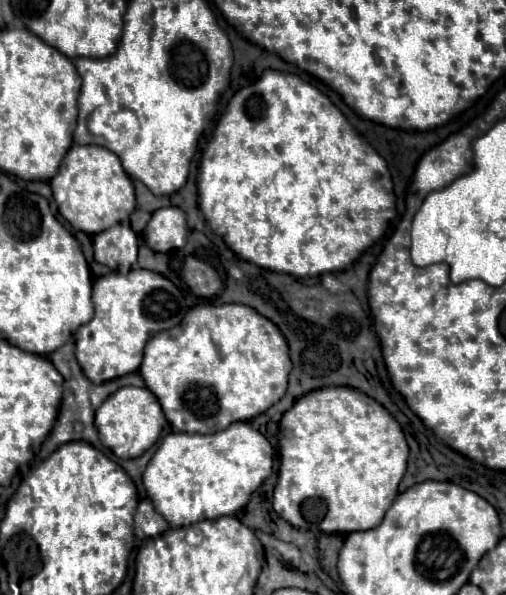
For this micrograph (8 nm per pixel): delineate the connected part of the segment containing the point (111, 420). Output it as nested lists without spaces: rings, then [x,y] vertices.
[[[124,386],[112,396],[104,400],[104,404],[96,410],[96,428],[100,432],[100,440],[108,446],[118,458],[138,458],[150,446],[156,444],[160,432],[166,424],[166,418],[156,402],[156,396],[148,388]]]

